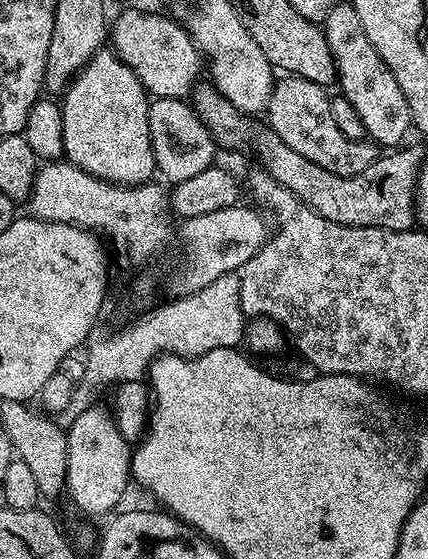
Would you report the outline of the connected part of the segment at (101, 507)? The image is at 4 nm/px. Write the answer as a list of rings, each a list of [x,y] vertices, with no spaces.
[[[95,405],[79,410],[70,427],[68,423],[66,431],[68,469],[65,494],[70,495],[75,509],[86,515],[102,515],[110,510],[113,512],[126,491],[126,482],[129,484],[132,479],[131,444],[127,443],[126,438],[116,429],[113,414],[105,406],[102,407]]]

